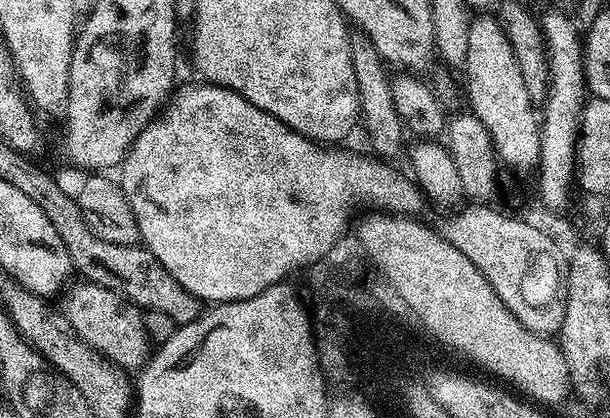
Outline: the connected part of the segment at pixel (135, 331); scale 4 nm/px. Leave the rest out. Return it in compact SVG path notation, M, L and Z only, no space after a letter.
M80 282L68 296L68 321L82 342L125 370L139 370L150 359L150 341L141 309L106 286Z

